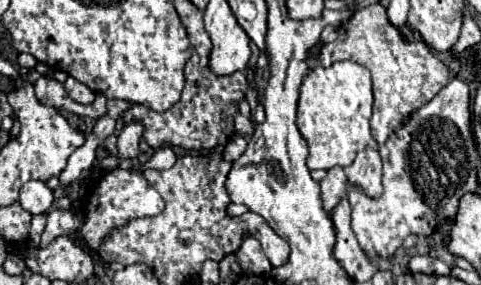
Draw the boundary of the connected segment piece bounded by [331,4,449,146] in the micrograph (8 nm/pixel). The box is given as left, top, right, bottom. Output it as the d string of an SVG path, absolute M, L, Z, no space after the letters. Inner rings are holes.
M371 4L351 16L351 20L343 26L341 36L333 42L331 58L353 60L371 72L375 96L371 134L381 146L395 126L399 126L411 112L427 104L449 82L449 68L431 54L425 42L407 42L403 34L389 22L387 8L383 4Z

